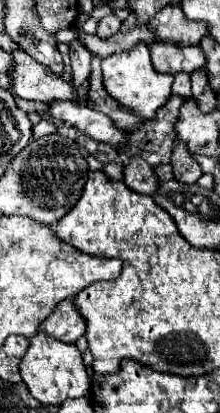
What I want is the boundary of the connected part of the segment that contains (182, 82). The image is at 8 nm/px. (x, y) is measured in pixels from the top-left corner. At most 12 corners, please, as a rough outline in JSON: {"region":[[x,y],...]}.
{"region":[[190,73],[176,75],[172,93],[190,97]]}

